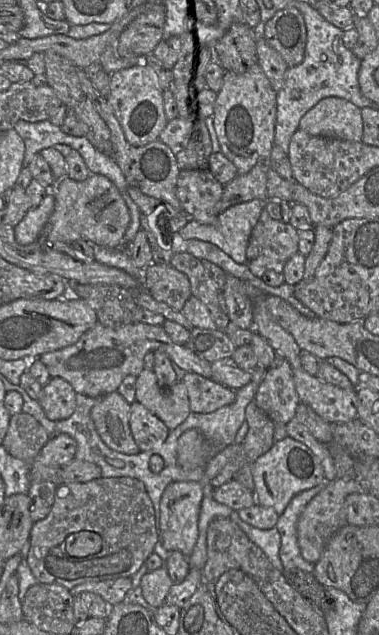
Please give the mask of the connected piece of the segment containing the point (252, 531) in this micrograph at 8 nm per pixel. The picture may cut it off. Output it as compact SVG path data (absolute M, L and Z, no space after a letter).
M231 508L230 510L232 511L230 519L266 554L272 565L283 572L283 565L279 556L281 537L277 527L259 529L241 520L238 511Z

